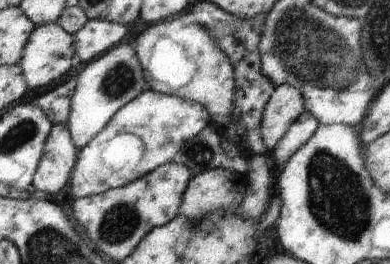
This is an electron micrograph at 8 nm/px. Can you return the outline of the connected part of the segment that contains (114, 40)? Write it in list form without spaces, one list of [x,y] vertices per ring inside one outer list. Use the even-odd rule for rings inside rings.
[[[87,20],[87,23],[74,33],[76,61],[89,63],[102,56],[113,45],[121,43],[127,35],[127,27],[107,20]]]

